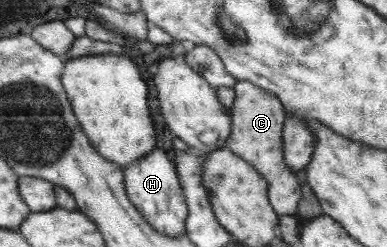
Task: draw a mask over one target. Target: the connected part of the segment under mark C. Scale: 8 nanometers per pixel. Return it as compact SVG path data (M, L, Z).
M239 80L234 86L235 101L229 112L233 126L226 148L247 160L269 184L269 198L275 211L295 213L301 199L301 185L293 170L285 163L282 129L287 118L284 104L271 91L265 91L254 83Z

